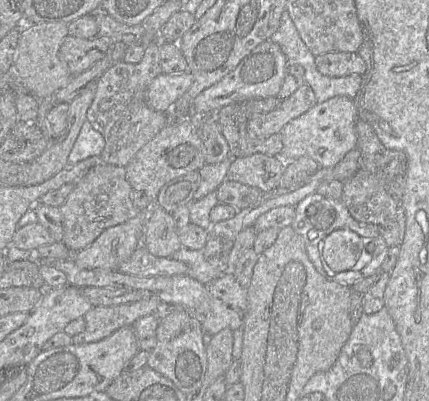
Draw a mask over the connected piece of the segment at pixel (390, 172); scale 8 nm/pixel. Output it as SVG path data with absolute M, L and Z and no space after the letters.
M393 159L376 173L358 169L343 183L342 201L351 216L358 222L375 225L388 247L399 247L405 233L405 213L401 200L394 198L387 190L387 183L397 174L399 174L399 161Z

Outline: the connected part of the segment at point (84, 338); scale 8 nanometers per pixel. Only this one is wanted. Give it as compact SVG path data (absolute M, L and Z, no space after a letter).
M156 297L115 306L93 306L84 315L85 330L72 336L73 344L98 342L119 328L132 326L138 319L150 314L158 314L163 303Z

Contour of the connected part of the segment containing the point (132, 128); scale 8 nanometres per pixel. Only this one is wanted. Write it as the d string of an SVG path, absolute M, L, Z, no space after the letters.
M160 42L145 45L144 54L138 63L116 62L96 81L96 93L86 118L105 140L100 162L126 167L135 154L148 143L164 126L164 112L151 109L145 102L145 92L151 81L162 73L160 67Z

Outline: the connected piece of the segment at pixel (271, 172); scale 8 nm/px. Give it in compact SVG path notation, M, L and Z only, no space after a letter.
M255 153L233 158L226 179L268 192L279 187L285 166L279 156Z

